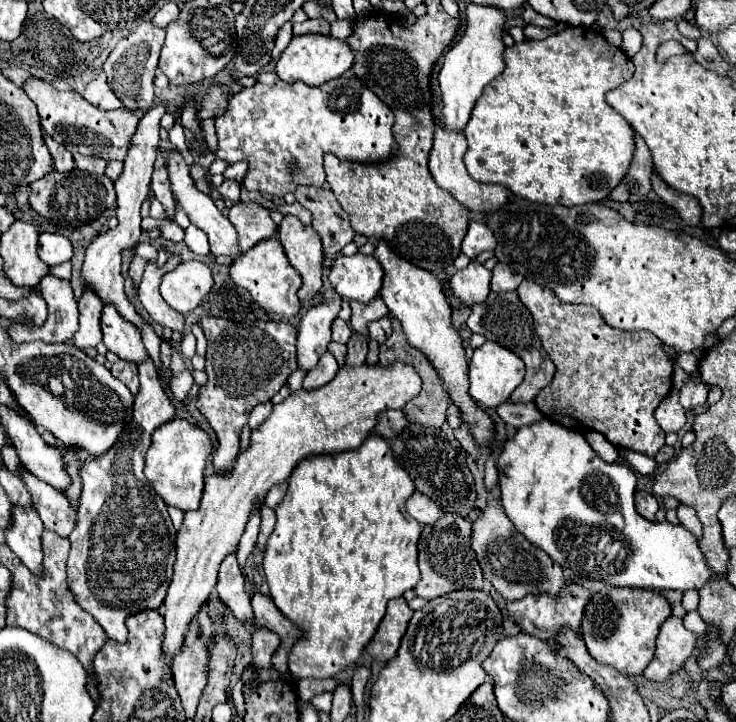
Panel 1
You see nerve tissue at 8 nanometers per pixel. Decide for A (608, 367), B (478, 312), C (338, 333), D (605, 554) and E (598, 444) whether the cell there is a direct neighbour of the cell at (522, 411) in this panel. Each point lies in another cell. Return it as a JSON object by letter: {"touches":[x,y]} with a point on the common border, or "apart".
{"A":{"touches":[538,408]},"B":{"touches":[521,402]},"C":"apart","D":{"touches":[530,423]},"E":"apart"}

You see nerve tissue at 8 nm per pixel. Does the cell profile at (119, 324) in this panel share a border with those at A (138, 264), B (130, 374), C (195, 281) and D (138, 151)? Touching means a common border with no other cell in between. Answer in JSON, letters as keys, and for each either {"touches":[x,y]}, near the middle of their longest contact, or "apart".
{"A":"apart","B":{"touches":[128,360]},"C":"apart","D":{"touches":[132,324]}}

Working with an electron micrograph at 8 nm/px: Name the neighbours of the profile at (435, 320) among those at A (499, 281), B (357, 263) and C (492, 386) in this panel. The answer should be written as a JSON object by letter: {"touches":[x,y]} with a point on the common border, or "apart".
{"A":"apart","B":{"touches":[382,272]},"C":{"touches":[468,389]}}

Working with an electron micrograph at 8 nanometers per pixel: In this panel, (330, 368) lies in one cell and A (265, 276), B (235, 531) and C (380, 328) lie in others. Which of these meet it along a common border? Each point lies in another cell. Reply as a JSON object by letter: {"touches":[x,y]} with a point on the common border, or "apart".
{"A":"apart","B":{"touches":[322,385]},"C":"apart"}

